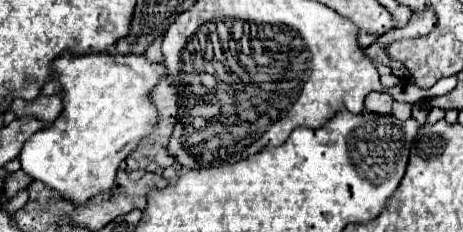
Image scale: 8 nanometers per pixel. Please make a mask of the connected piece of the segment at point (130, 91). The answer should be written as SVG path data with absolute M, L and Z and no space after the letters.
M101 52L87 56L63 54L51 62L51 70L53 70L53 78L57 78L61 84L59 94L63 100L63 114L25 142L19 156L21 170L29 174L33 180L39 180L45 186L53 188L55 192L59 192L63 198L71 202L87 202L103 188L107 190L113 188L119 162L125 160L127 154L135 150L139 140L153 130L157 122L157 110L147 100L147 94L165 74L165 68L163 64L151 64L145 56L129 54L115 58L107 52Z

